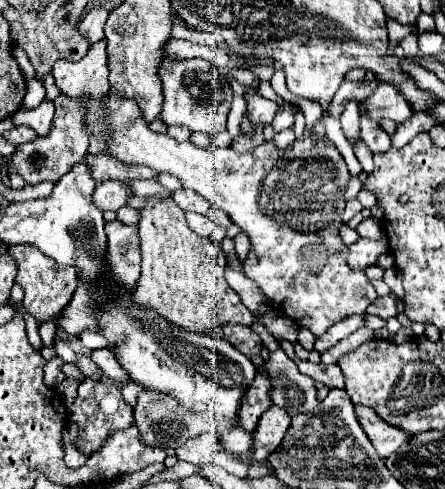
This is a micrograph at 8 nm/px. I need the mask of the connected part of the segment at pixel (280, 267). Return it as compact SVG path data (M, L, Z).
M107 92L107 96L101 96L101 98L93 98L93 96L81 96L85 100L85 108L87 108L87 114L85 114L85 126L87 126L87 132L93 136L97 132L97 124L103 124L101 126L101 134L103 134L103 140L107 142L107 150L111 150L109 156L121 160L121 162L127 162L127 164L145 164L149 166L151 170L155 170L157 174L161 172L169 172L173 176L177 176L181 182L183 182L183 188L191 188L195 192L199 192L201 196L205 196L211 204L215 204L217 208L221 208L223 212L229 214L229 218L251 218L251 252L247 256L247 260L243 262L243 272L247 278L251 278L255 284L259 284L261 292L265 294L267 300L271 300L273 304L279 304L283 308L283 312L295 320L299 326L305 326L309 328L315 336L321 336L327 332L329 326L333 326L335 322L347 318L347 316L353 316L353 314L365 314L365 308L377 298L377 292L373 290L369 278L359 272L359 270L351 270L347 266L347 246L343 244L341 236L339 236L339 226L341 226L341 214L345 210L345 198L343 198L343 192L345 192L345 186L347 186L347 180L349 180L349 170L347 170L347 164L345 160L341 158L341 154L337 152L335 146L321 146L319 142L315 144L311 140L311 134L305 132L305 136L301 140L295 140L293 144L289 144L283 152L277 152L271 142L269 144L263 144L259 148L255 148L253 152L247 152L247 154L237 154L233 148L213 148L213 150L207 150L207 148L199 148L195 146L193 142L177 142L173 138L169 138L167 134L159 134L159 132L153 132L149 130L147 122L143 122L143 114L139 114L139 106L135 106L135 102L131 102L129 98L119 98L119 94L111 94Z

